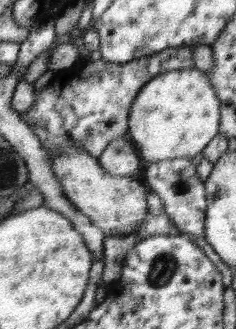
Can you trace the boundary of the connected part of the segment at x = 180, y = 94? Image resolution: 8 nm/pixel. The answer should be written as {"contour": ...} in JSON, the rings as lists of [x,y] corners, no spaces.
{"contour":[[[192,68],[153,77],[135,95],[128,133],[140,158],[149,164],[175,158],[193,159],[219,133],[220,100],[206,72]]]}

